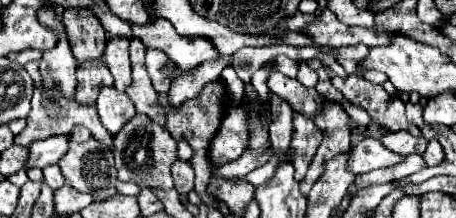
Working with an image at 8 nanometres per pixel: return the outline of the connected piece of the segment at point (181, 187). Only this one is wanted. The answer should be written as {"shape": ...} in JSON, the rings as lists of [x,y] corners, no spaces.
{"shape":[[[182,160],[174,162],[172,176],[175,189],[179,194],[188,195],[190,190],[194,189],[195,174],[194,170],[192,170],[192,166],[190,166],[190,162],[182,162]]]}

